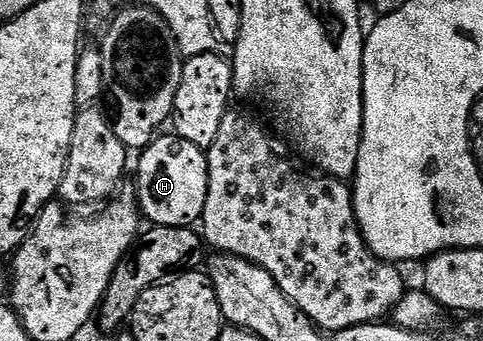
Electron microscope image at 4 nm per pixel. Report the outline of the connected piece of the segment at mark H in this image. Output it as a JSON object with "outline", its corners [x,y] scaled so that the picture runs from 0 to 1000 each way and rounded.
{"outline":[[[364,396],[327,399],[302,437],[290,440],[284,472],[286,604],[317,660],[389,660],[414,651],[429,595],[433,463],[427,440],[387,419]]]}

